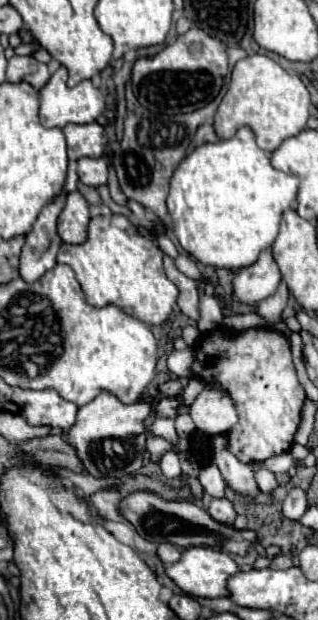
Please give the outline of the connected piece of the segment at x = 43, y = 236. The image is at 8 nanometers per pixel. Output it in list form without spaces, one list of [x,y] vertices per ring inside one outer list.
[[[65,193],[59,195],[53,203],[49,203],[41,215],[37,217],[31,233],[25,237],[25,247],[21,249],[19,259],[19,275],[27,283],[37,281],[45,271],[57,265],[55,257],[59,245],[63,243],[57,235],[57,217],[65,205]]]

